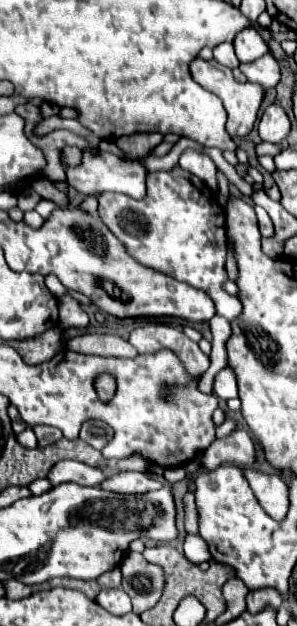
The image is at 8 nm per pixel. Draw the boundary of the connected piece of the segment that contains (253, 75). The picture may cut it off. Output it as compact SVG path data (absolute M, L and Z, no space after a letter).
M269 52L254 62L241 63L239 69L247 75L249 81L259 83L263 89L271 89L279 83L279 67Z

